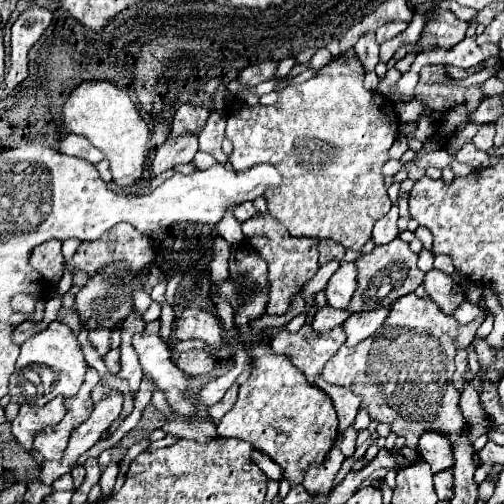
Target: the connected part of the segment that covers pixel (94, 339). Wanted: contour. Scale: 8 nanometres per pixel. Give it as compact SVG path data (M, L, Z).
M94 329L92 335L88 337L90 343L100 351L100 355L108 353L108 341L110 341L110 329Z

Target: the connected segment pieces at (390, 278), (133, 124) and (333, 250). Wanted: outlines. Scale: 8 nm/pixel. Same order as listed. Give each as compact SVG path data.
M394 239L386 245L376 245L372 253L360 255L354 265L358 269L358 289L354 291L354 297L350 299L350 305L346 311L372 311L380 309L382 305L392 305L398 297L414 293L414 289L422 283L424 273L416 267L418 255L410 251L408 243Z
M82 81L76 89L68 93L62 115L64 125L70 133L84 135L94 147L98 147L106 155L116 185L126 187L142 177L150 129L124 89L118 89L110 81Z
M320 241L320 263L326 263L330 259L340 259L344 255L344 247L338 245L336 241Z

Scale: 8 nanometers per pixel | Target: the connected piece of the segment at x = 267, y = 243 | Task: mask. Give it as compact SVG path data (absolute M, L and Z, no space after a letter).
M256 213L248 221L242 221L242 233L248 239L248 247L254 249L266 263L268 263L268 315L282 315L288 309L290 297L294 291L300 291L308 279L314 277L318 271L318 241L310 239L292 239L286 229L274 221L268 213L266 217L262 213Z

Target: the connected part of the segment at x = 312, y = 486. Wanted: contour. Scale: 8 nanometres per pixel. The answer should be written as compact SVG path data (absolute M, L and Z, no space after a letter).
M332 447L332 451L328 453L326 461L322 465L310 465L304 477L304 487L308 493L314 495L326 495L332 491L334 487L334 479L342 467L344 455L338 447Z

